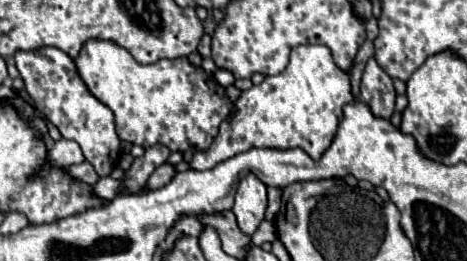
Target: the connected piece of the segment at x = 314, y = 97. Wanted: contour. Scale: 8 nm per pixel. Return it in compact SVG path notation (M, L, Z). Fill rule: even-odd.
M301 45L291 51L289 65L283 73L265 77L263 83L243 91L235 101L235 107L219 127L219 135L213 139L207 151L197 151L191 169L205 171L217 163L249 151L253 147L271 149L303 149L311 159L319 159L331 145L337 123L343 115L343 105L353 103L349 75L341 71L325 45Z

